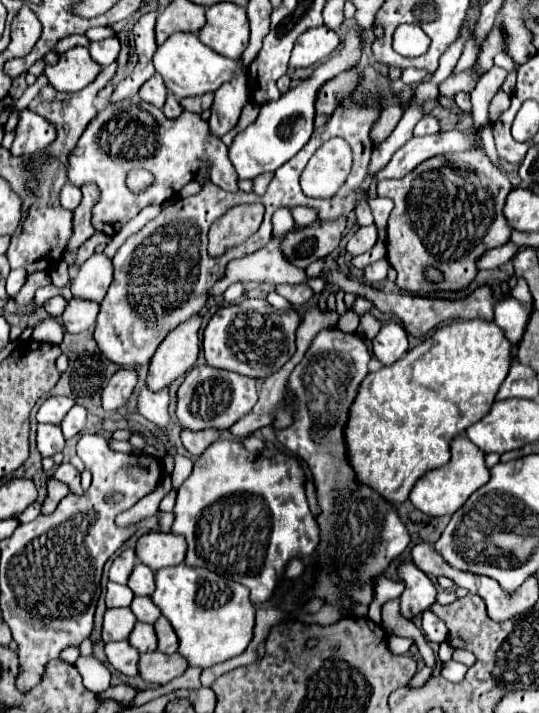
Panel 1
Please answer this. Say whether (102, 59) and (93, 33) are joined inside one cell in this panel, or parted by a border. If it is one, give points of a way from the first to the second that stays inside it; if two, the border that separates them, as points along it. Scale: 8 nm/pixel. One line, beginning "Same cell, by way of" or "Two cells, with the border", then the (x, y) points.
Two cells, with the border (91, 42), (118, 36)

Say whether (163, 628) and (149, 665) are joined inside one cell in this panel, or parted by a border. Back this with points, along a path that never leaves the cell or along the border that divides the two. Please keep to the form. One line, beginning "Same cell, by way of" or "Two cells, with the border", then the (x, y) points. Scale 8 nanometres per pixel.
Two cells, with the border (157, 649), (162, 654), (167, 655), (175, 654), (178, 651)

